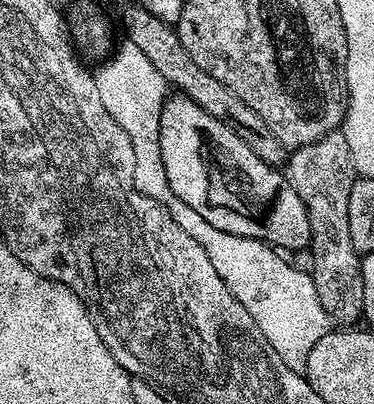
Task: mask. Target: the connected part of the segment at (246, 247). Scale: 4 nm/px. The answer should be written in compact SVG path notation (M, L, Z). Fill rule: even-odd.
M124 44L124 47L116 55L114 54L103 63L105 66L100 71L95 71L94 77L98 88L98 100L102 100L106 112L110 112L110 116L114 116L114 120L120 125L122 132L126 132L126 136L130 136L130 145L134 148L134 172L132 173L134 188L138 188L138 192L158 200L158 204L162 204L170 212L170 216L174 216L178 228L182 228L182 232L194 236L194 240L198 240L198 244L202 244L202 248L206 248L206 256L210 256L210 264L214 264L218 276L222 276L226 288L230 288L230 292L239 300L242 308L246 308L246 312L250 312L250 316L254 316L254 324L258 324L258 328L262 328L262 336L266 336L266 340L270 340L270 348L274 348L274 352L278 352L278 356L282 356L286 368L303 372L306 368L306 360L310 356L310 348L314 348L314 344L318 344L318 340L322 340L322 336L327 334L330 329L328 313L326 308L322 308L322 300L318 300L318 288L314 288L311 273L307 269L299 270L298 267L291 266L284 259L287 257L279 249L269 246L267 242L259 242L257 238L243 238L220 232L218 228L214 228L214 224L206 224L206 220L202 220L202 216L198 216L198 212L194 212L194 208L190 208L190 204L178 200L178 196L174 196L174 192L170 192L170 184L166 180L166 168L162 164L162 152L160 151L160 117L164 100L169 97L170 87L164 81L162 72L158 72L158 68L154 68L154 64L150 64L150 60L146 60L146 56L142 56L142 52L137 46Z

